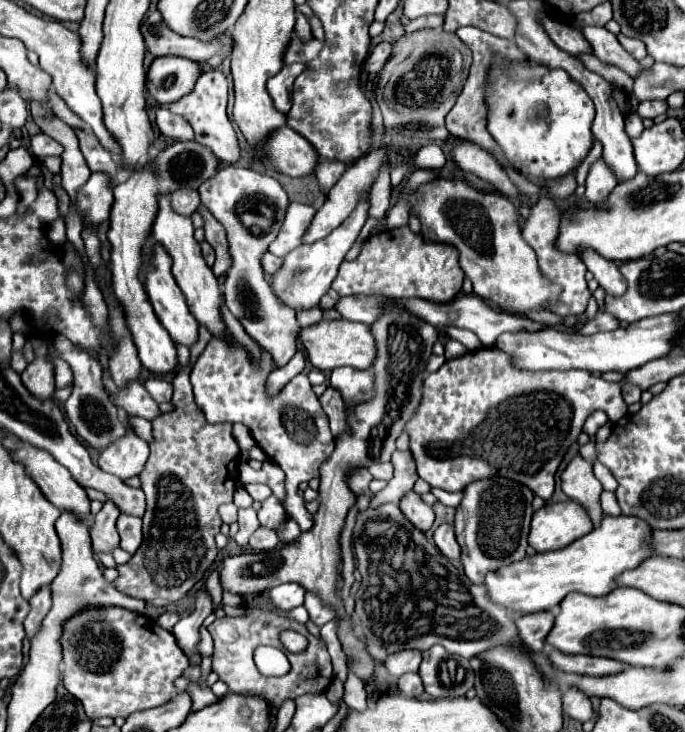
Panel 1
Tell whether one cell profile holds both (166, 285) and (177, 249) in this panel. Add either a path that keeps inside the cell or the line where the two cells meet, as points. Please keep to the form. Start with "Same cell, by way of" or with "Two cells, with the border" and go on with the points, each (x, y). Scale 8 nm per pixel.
Two cells, with the border (157, 243), (164, 246), (164, 250), (170, 256), (172, 274), (176, 279), (176, 284), (184, 293), (188, 308), (193, 315)

